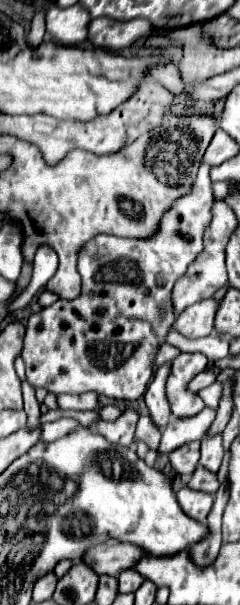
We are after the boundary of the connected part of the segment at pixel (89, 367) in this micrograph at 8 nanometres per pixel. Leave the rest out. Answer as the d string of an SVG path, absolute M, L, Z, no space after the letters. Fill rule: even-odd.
M200 164L200 170L198 170L198 178L196 178L196 184L192 188L192 192L180 200L176 200L176 204L172 206L172 210L168 210L162 218L162 224L160 224L160 230L156 236L148 238L148 240L130 240L130 238L116 238L116 236L96 236L94 240L90 240L82 250L80 250L80 256L78 256L78 272L82 276L82 294L76 298L76 300L58 300L54 302L52 306L44 308L42 312L38 314L32 314L30 320L26 322L26 336L24 336L24 352L22 352L22 360L24 360L24 366L26 366L26 380L28 384L32 384L32 388L46 388L48 392L52 394L84 394L84 392L98 392L100 396L106 396L106 398L116 398L116 400L138 400L152 376L154 376L154 358L156 358L156 348L160 344L166 342L166 334L174 328L174 322L176 322L176 312L172 308L172 288L178 280L178 276L184 276L184 270L188 270L188 266L192 264L192 260L196 260L196 256L200 256L200 252L204 250L204 244L202 244L202 238L204 238L204 230L208 226L208 220L212 220L212 204L214 204L214 194L212 194L212 180L208 176L210 172L210 166L208 164Z

